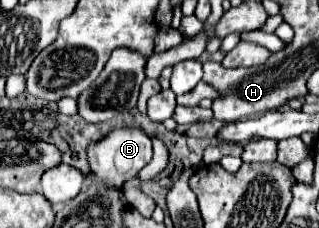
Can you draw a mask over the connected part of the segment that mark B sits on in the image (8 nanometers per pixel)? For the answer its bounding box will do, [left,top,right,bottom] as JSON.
[87,127,153,189]

